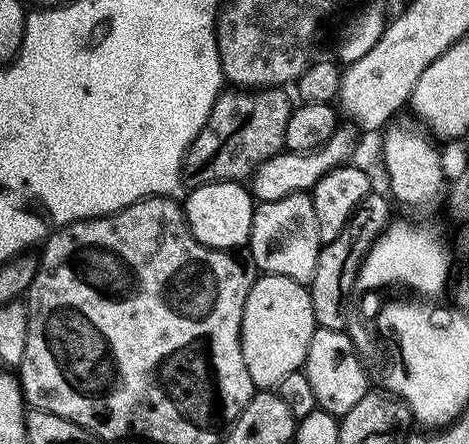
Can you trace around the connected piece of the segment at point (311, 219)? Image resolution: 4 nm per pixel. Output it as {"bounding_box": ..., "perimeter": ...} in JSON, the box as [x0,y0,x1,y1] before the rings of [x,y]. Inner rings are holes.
{"bounding_box":[248,194,319,285],"perimeter":[[[309,194],[289,195],[280,201],[268,201],[255,206],[248,252],[259,267],[259,272],[292,277],[292,281],[309,285],[316,273],[319,250],[316,209]]]}

